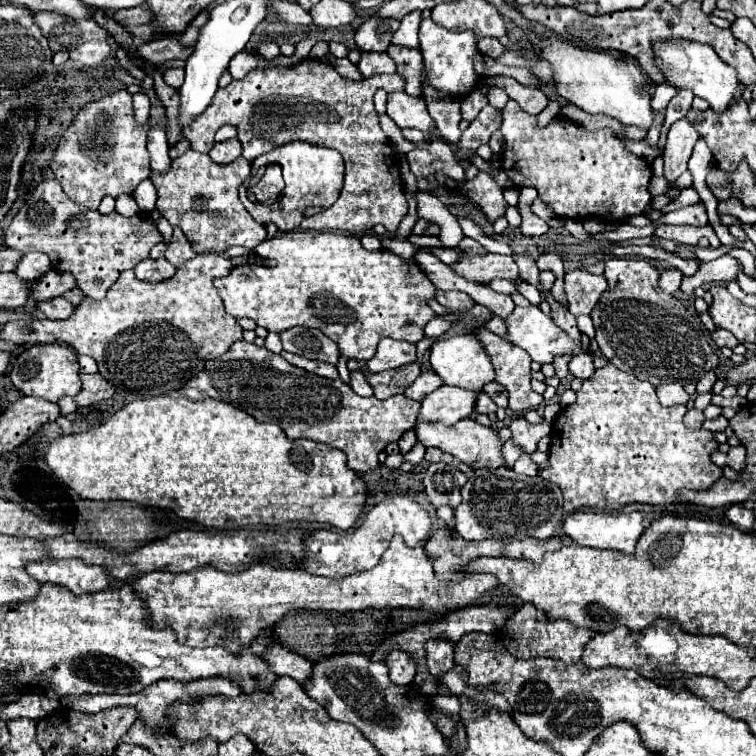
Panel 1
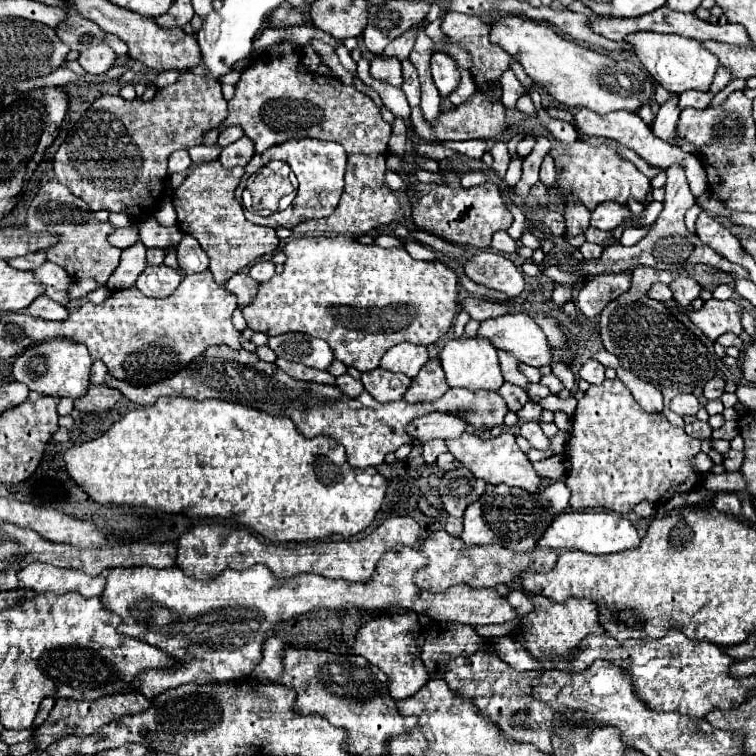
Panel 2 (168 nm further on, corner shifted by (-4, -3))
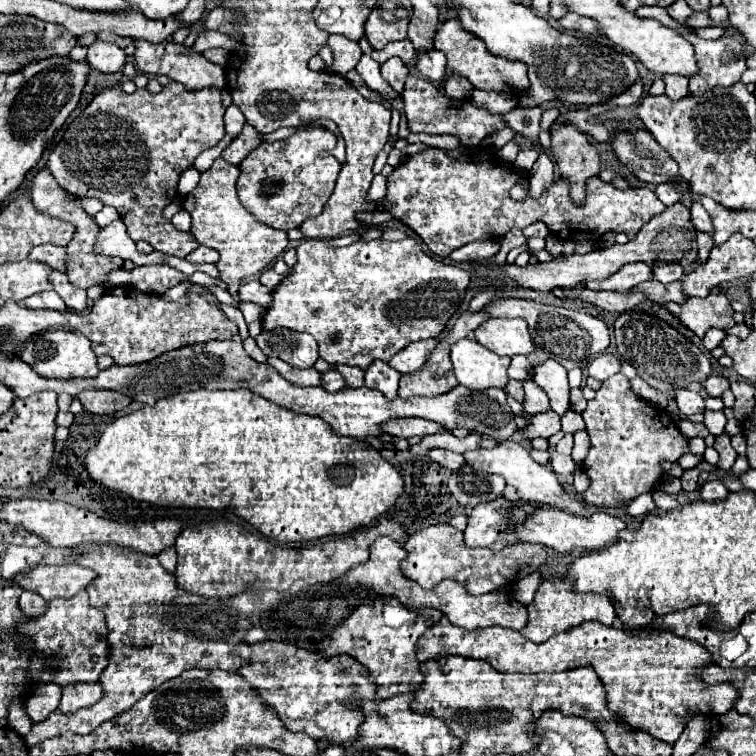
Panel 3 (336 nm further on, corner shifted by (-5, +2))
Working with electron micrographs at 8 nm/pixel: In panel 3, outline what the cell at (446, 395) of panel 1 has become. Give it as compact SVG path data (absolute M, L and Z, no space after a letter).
M396 418L396 420L388 420L386 424L382 424L382 430L390 436L398 436L398 438L412 438L412 436L428 436L428 434L436 434L436 432L446 432L440 424L424 420L424 418Z

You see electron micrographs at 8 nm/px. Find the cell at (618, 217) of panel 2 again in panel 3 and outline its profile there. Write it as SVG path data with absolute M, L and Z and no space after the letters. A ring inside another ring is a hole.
M428 148L408 156L388 176L388 192L384 202L380 202L392 218L412 228L430 252L442 258L448 258L452 250L472 240L502 238L510 228L526 228L534 222L544 222L560 240L586 238L594 242L606 232L624 232L632 240L650 218L666 208L650 188L618 190L598 176L586 180L586 198L582 204L572 202L566 178L548 184L542 196L534 198L528 192L530 180L524 172L498 164L484 148L472 150L468 160L450 158L440 148ZM516 184L526 188L524 200L510 198L510 190Z

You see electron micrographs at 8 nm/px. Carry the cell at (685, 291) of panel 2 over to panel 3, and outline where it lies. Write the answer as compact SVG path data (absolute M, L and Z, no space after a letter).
M648 280L638 284L636 288L632 288L632 292L642 292L648 300L664 304L664 302L684 302L686 296L680 290L680 282L672 282L672 284L660 284L658 280Z

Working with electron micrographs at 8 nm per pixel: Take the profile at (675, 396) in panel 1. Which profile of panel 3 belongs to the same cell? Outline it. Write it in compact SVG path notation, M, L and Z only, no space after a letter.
M678 390L678 394L676 394L676 404L678 404L678 408L682 410L682 414L686 414L686 416L704 412L704 398L702 398L698 392Z

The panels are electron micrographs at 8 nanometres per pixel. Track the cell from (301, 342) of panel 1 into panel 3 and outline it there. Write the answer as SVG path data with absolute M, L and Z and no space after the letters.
M262 330L256 336L258 348L266 356L284 360L294 368L312 368L318 360L318 344L310 334L294 330Z

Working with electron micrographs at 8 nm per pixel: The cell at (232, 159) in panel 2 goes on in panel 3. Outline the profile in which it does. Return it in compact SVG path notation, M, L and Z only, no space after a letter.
M246 124L244 130L232 140L232 144L222 152L222 158L230 164L240 164L258 144L260 144L258 132L250 124Z

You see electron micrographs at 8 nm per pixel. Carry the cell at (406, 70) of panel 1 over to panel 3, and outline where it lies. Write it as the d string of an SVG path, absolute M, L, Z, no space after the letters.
M410 74L406 80L406 88L402 92L404 100L404 114L408 120L410 132L428 132L428 134L456 134L462 144L478 146L488 132L504 130L506 124L500 114L490 114L486 108L474 106L470 100L452 100L442 94L430 80L424 80L416 74Z

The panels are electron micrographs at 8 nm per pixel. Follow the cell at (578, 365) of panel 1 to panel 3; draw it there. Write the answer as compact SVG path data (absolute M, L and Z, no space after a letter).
M600 354L588 366L588 374L600 382L608 380L610 376L620 372L620 358L616 354Z

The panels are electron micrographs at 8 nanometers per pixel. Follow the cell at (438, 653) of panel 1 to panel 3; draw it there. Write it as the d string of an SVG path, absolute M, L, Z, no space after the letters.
M442 618L420 636L416 644L416 658L424 662L448 654L486 660L498 672L550 674L564 672L566 668L590 666L604 684L608 710L620 716L628 726L648 732L652 738L668 744L678 740L686 728L686 722L690 722L694 716L724 714L738 698L738 692L732 684L702 684L702 680L696 678L696 668L712 664L710 652L704 646L690 642L688 638L674 636L666 630L654 630L648 636L632 636L614 626L584 622L578 628L552 636L552 640L534 644L510 628L490 626L464 630L450 624L448 618Z

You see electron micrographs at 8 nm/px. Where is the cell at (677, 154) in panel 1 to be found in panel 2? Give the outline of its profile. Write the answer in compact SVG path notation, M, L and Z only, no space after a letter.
M675 163L667 169L667 185L665 185L665 201L663 201L663 211L657 217L657 221L653 223L653 227L649 229L649 233L633 247L623 247L623 245L609 245L601 259L597 261L583 261L581 269L583 273L579 275L601 275L601 273L623 273L629 271L635 265L647 265L653 269L677 269L685 263L707 263L713 265L713 257L711 257L711 247L695 241L695 237L685 229L683 217L687 213L689 207L695 205L695 197L689 191L687 179L685 179L685 167Z

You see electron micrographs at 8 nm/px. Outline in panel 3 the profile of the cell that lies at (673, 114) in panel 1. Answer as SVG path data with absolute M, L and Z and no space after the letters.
M680 30L680 36L694 44L698 76L690 78L690 94L702 94L714 86L732 86L746 70L746 50L734 36L718 40L702 40L690 30Z

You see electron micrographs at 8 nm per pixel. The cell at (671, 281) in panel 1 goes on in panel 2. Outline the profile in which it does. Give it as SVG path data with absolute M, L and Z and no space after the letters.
M655 283L649 291L649 297L657 299L657 301L669 301L669 299L673 299L673 289L667 283Z

